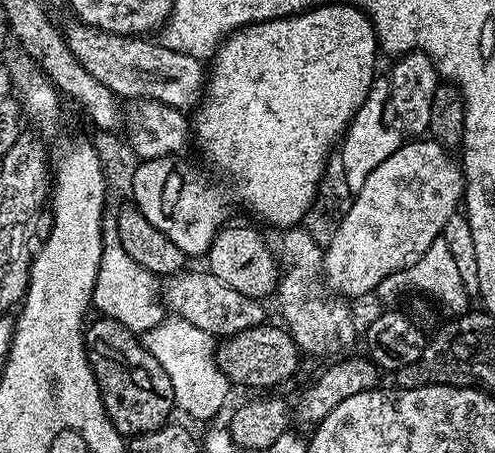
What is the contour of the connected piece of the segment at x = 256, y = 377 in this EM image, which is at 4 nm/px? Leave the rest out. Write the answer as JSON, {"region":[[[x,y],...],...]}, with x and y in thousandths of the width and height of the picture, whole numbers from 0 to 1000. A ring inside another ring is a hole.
{"region":[[[533,711],[503,728],[444,748],[438,759],[442,815],[459,828],[469,850],[515,861],[547,861],[554,848],[580,839],[604,808],[608,779],[596,762],[596,744],[562,713]],[[564,722],[564,724],[562,724]]]}

